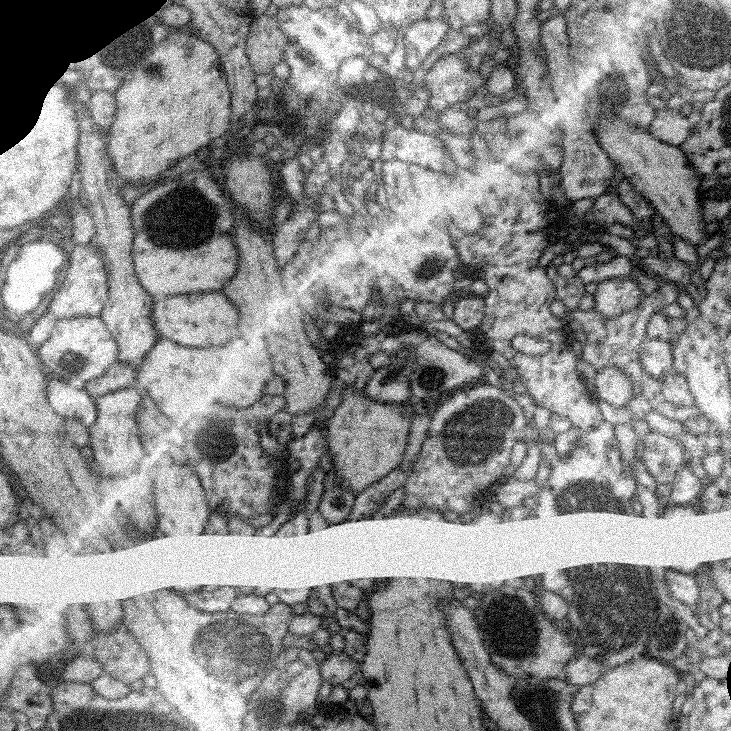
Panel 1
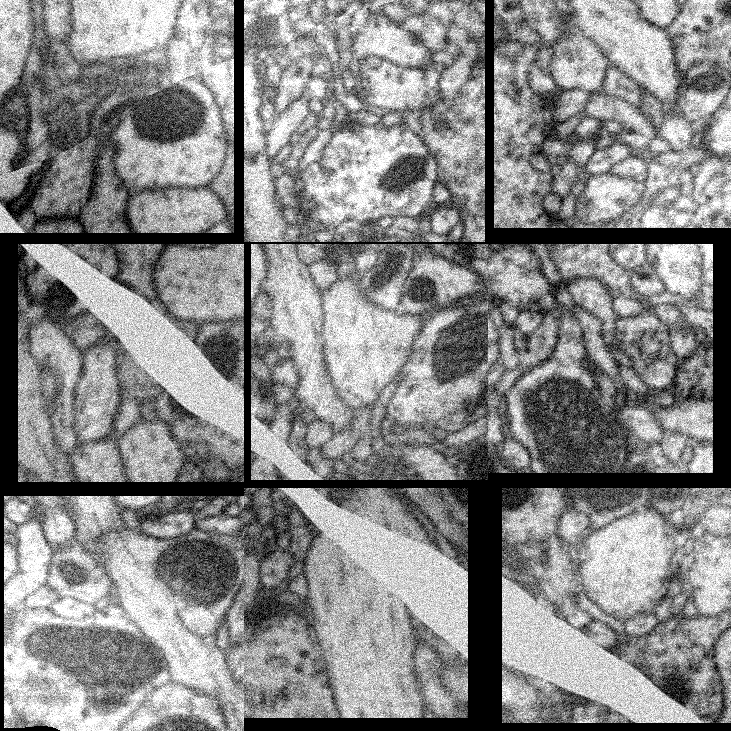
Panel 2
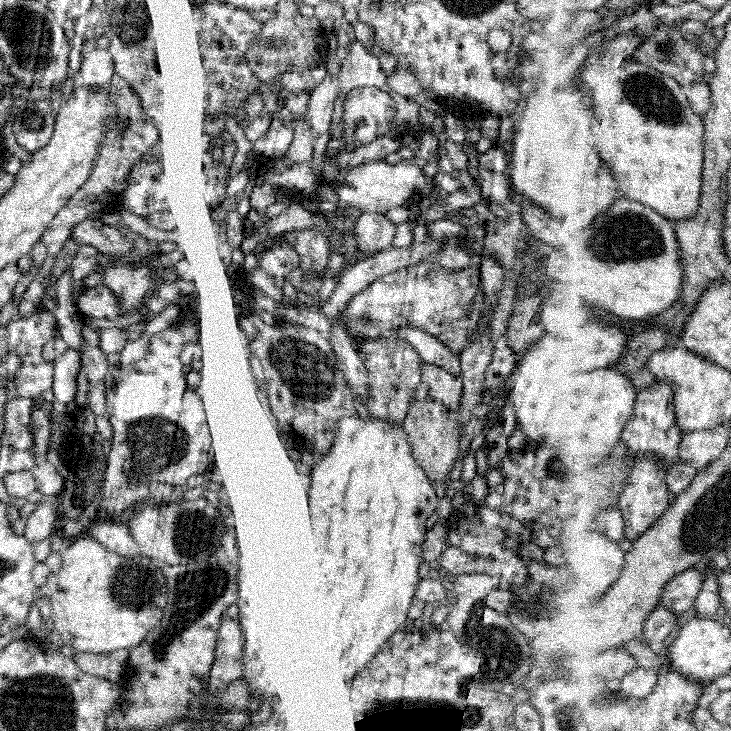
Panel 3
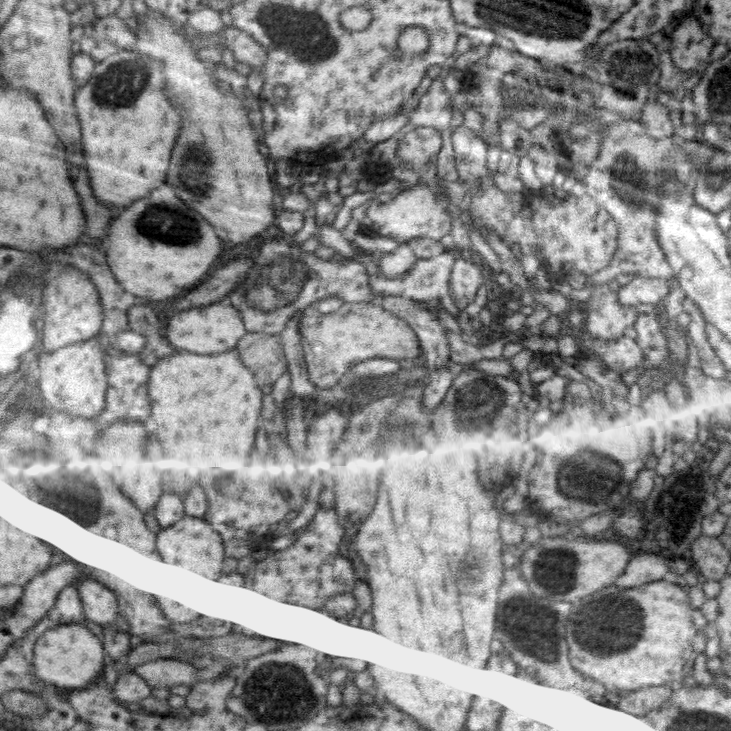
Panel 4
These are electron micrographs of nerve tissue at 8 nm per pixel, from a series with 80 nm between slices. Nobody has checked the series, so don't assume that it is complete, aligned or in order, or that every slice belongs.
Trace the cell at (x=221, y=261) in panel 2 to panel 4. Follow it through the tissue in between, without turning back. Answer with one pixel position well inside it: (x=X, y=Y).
(x=208, y=408)

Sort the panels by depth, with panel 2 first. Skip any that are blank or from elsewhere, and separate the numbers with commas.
2, 1, 3, 4

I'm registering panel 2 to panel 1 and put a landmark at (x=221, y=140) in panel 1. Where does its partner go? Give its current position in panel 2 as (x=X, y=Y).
(x=171, y=49)

